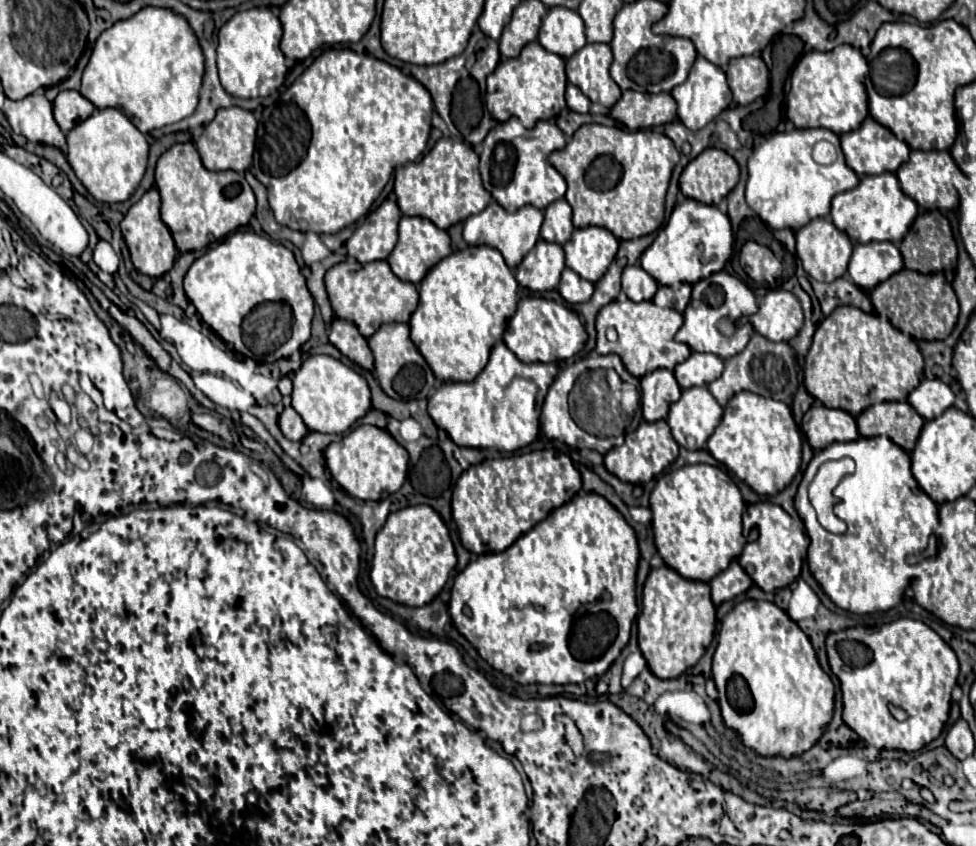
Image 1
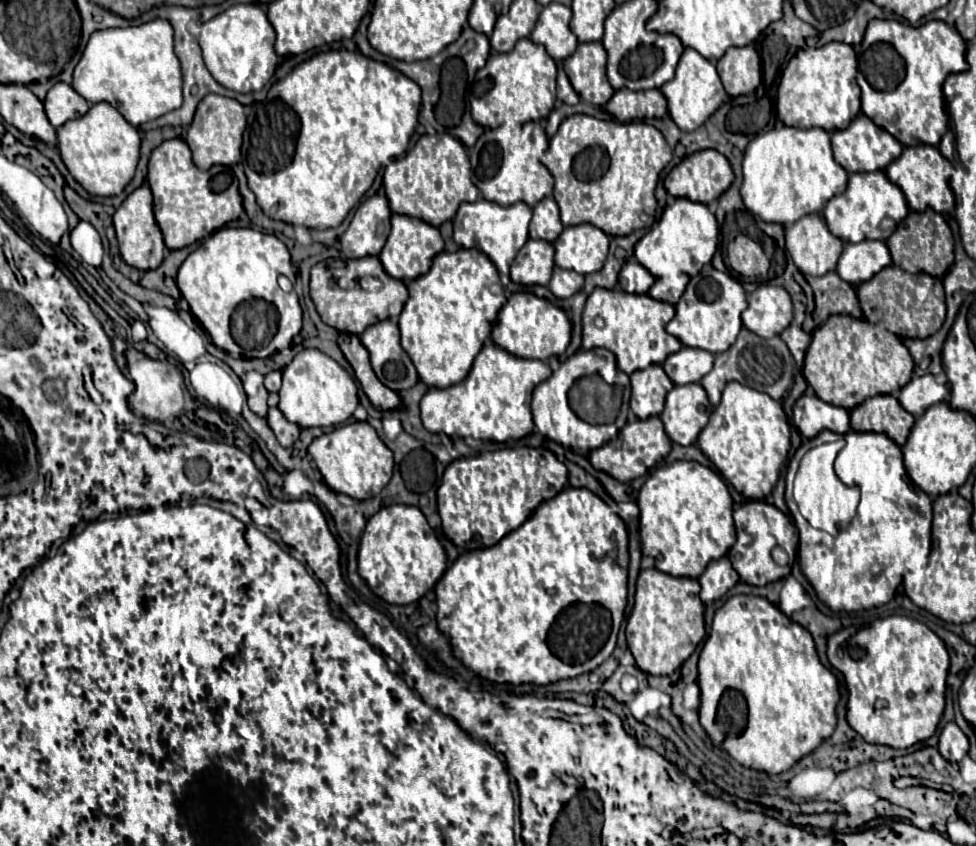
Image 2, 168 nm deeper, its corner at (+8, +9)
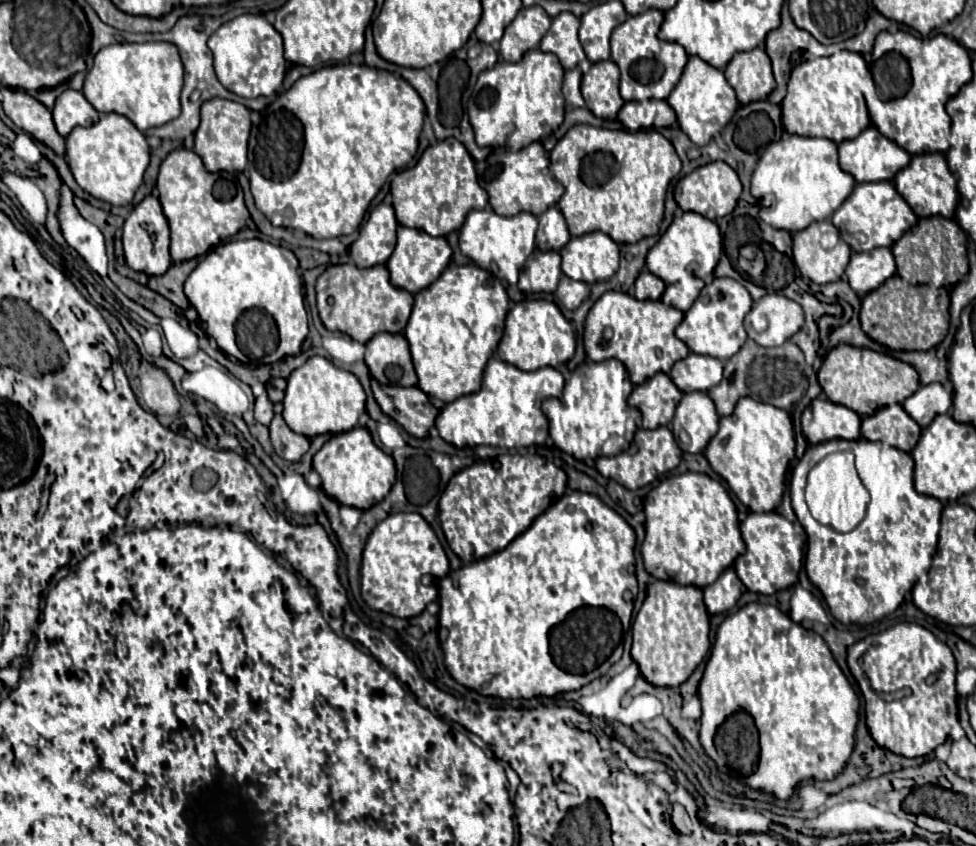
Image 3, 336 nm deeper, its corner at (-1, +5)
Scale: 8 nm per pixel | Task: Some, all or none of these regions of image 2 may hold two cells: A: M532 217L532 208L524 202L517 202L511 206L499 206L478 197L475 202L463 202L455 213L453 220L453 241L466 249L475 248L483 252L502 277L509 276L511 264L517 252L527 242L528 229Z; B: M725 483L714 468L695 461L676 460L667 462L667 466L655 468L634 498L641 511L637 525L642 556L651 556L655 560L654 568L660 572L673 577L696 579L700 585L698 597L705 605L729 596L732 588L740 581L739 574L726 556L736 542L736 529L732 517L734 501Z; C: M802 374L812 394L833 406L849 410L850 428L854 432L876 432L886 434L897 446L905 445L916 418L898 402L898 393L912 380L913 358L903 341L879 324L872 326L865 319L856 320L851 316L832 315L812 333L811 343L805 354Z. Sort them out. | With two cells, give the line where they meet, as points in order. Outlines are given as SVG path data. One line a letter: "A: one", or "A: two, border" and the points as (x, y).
A: one
B: two, border (725, 555), (713, 559), (696, 579)
C: two, border (896, 398), (888, 393), (878, 393), (866, 398), (849, 411)

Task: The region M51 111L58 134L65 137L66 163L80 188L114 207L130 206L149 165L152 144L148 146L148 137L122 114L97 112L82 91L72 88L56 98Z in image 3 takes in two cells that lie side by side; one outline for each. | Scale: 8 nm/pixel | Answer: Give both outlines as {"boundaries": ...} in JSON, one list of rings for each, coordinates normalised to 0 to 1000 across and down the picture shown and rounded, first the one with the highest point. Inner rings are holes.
{"boundaries":[[[[70,104],[57,116],[52,130],[54,144],[61,161],[72,160],[77,150],[92,150],[100,145],[101,132],[88,118],[84,108]]],[[[119,132],[101,134],[100,145],[92,150],[77,150],[72,160],[67,162],[67,188],[78,216],[89,229],[106,239],[112,239],[117,245],[133,243],[137,230],[147,217],[147,209],[153,195],[156,170],[152,173],[152,168],[152,162],[129,137]]]]}

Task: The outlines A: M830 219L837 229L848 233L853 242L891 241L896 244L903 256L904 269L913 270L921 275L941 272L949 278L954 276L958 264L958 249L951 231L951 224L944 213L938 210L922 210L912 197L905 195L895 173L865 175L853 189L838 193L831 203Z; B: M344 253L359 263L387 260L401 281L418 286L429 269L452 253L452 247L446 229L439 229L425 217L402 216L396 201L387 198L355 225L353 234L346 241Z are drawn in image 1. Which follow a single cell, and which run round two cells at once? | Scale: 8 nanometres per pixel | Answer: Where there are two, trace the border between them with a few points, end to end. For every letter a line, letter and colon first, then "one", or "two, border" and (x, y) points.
A: two, border (921, 209), (908, 227), (897, 245)
B: two, border (401, 215), (397, 225), (397, 240), (386, 259)

